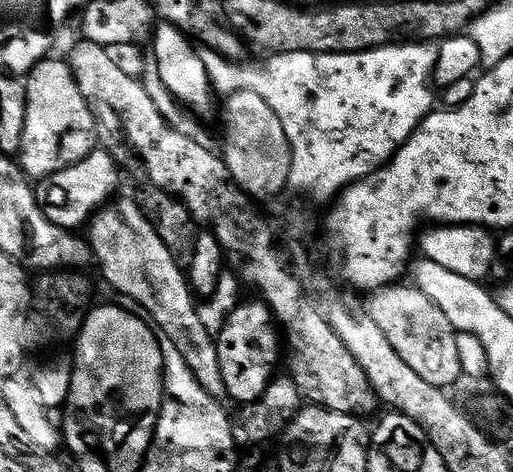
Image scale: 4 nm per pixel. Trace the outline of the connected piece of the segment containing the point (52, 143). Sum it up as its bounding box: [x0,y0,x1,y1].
[19,59,99,181]

